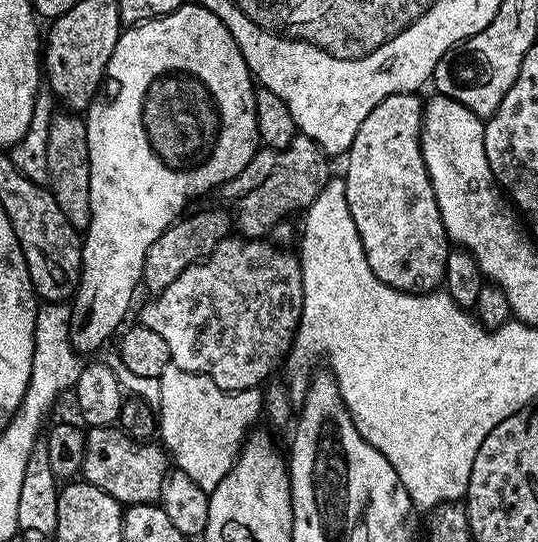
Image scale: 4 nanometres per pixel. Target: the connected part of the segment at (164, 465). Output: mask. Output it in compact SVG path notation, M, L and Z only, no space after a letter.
M92 427L85 433L80 476L90 485L107 491L107 495L121 502L122 506L152 505L160 502L161 485L170 469L170 458L160 444L138 441L120 427Z

